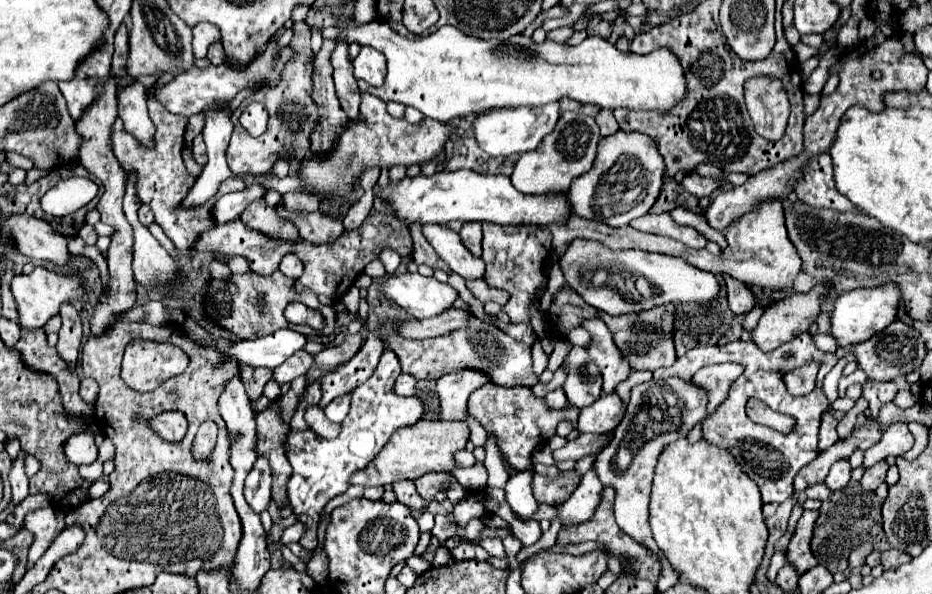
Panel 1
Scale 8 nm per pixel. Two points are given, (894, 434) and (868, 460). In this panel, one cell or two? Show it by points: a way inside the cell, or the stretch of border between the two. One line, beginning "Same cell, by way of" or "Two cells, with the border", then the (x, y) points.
Same cell, by way of (881, 448)

